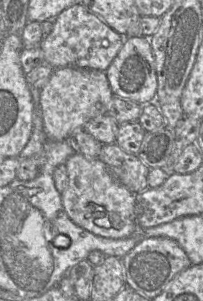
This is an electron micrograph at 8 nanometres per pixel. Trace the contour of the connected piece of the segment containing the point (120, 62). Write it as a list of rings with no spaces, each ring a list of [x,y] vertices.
[[[124,37],[123,46],[105,73],[114,96],[141,105],[155,102],[157,75],[148,38]]]

